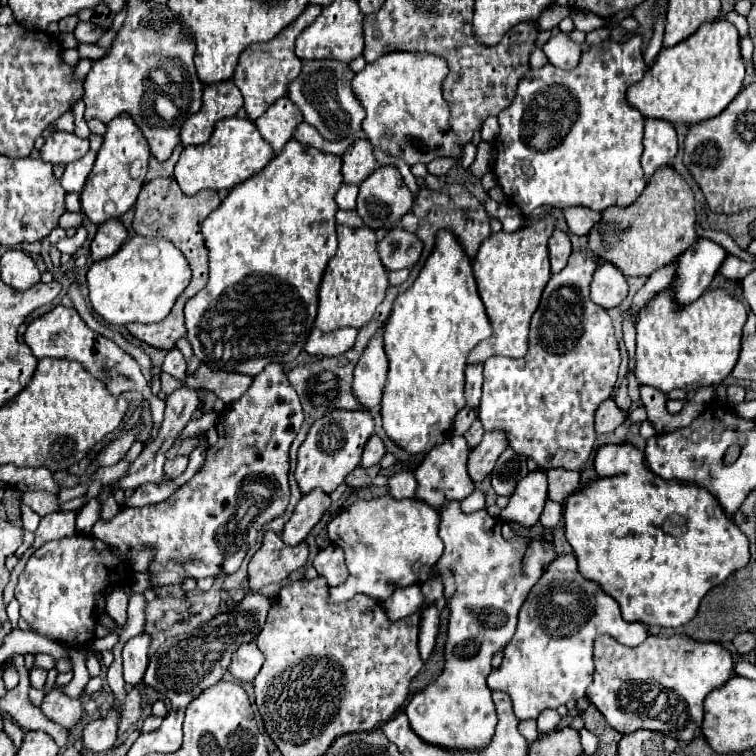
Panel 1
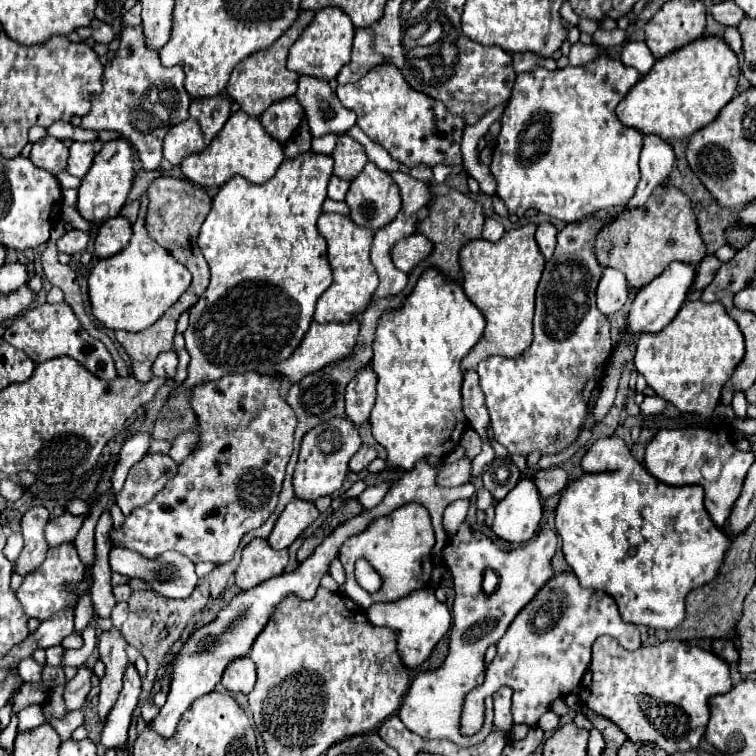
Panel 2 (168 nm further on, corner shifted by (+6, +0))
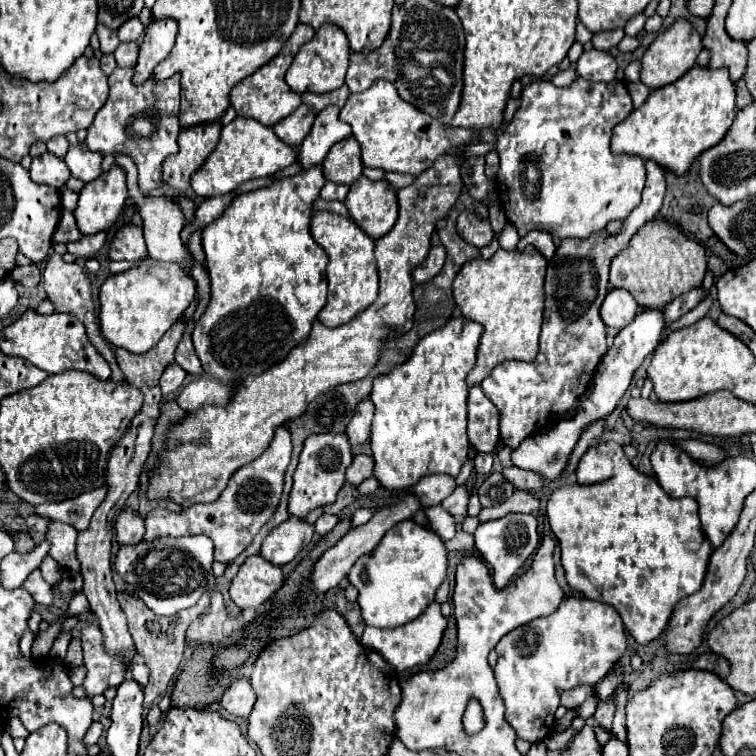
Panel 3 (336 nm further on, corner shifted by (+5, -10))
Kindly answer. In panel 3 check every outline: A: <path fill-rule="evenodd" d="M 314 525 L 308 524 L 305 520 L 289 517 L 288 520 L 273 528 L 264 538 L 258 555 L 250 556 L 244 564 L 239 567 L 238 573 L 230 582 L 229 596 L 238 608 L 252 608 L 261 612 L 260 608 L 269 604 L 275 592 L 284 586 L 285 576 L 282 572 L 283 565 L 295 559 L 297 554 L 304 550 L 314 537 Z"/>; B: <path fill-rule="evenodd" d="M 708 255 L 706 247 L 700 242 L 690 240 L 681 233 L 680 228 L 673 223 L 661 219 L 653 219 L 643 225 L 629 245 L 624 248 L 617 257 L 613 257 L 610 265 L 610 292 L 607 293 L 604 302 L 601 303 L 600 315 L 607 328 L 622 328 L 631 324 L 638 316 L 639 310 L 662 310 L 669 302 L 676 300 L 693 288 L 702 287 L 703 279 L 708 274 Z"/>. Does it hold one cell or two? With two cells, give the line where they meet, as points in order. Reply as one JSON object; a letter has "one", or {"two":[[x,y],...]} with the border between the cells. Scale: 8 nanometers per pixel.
{"A":{"two":[[258,555],[270,561],[281,567]]},"B":{"two":[[611,288],[621,288],[628,291],[640,309]]}}

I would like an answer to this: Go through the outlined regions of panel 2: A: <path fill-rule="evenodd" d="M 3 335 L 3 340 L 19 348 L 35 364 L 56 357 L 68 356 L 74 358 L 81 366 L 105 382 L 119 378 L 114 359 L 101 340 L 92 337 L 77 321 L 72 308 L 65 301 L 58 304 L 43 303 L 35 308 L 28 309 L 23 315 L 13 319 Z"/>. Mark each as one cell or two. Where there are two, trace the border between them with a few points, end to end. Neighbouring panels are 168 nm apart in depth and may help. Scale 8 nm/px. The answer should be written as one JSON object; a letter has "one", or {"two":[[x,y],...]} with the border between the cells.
{"A":"one"}

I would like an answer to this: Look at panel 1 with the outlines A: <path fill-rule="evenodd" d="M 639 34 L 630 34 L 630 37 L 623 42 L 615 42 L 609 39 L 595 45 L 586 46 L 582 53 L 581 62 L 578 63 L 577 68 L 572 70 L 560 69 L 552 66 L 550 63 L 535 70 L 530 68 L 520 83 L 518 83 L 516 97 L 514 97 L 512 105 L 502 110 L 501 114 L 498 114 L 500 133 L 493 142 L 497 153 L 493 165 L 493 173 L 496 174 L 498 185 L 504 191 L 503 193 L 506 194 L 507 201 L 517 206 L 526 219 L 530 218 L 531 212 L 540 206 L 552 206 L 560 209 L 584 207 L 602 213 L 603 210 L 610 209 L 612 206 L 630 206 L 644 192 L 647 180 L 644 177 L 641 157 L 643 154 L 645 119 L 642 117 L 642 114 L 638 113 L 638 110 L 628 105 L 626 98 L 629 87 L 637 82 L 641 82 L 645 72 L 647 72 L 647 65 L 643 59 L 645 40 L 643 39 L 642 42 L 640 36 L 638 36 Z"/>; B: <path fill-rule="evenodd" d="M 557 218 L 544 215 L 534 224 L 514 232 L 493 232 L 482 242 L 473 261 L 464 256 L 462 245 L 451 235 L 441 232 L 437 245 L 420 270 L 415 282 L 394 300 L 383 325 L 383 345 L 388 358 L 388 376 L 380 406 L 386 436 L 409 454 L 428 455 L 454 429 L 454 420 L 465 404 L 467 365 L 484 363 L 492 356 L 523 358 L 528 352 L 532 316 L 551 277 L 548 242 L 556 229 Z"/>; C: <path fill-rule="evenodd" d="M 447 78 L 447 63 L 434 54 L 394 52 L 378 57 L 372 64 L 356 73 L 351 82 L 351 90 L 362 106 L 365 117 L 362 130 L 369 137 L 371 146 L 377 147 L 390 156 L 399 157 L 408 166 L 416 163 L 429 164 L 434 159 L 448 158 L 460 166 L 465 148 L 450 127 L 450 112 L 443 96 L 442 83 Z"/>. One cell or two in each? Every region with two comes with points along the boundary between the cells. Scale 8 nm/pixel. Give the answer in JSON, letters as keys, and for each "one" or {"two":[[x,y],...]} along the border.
{"A":"one","B":{"two":[[471,261],[477,294],[492,331],[467,354],[467,364]]},"C":"one"}

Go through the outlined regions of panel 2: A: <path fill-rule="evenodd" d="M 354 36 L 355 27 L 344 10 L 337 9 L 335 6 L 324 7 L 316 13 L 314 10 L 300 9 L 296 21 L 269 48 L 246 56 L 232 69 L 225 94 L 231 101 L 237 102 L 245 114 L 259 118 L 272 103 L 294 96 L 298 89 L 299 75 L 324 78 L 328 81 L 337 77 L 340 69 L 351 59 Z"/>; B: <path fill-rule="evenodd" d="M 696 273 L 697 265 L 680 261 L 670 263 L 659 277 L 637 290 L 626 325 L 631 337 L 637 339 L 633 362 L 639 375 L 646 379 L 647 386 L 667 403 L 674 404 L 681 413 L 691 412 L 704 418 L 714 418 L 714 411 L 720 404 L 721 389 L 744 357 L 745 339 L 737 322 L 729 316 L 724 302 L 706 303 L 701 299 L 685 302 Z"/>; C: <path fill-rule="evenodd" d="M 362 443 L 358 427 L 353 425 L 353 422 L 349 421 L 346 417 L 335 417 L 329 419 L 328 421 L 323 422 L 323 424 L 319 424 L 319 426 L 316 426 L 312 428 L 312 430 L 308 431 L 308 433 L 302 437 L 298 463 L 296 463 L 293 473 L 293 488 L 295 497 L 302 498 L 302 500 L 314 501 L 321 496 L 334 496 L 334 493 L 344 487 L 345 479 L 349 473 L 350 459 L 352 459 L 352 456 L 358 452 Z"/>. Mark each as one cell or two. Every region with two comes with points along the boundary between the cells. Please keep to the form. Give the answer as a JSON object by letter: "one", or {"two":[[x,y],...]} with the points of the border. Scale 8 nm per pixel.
{"A":{"two":[[315,13],[291,44],[287,53],[286,66],[298,75]]},"B":{"two":[[685,303],[675,316],[658,331],[642,331],[635,336]]},"C":"one"}

